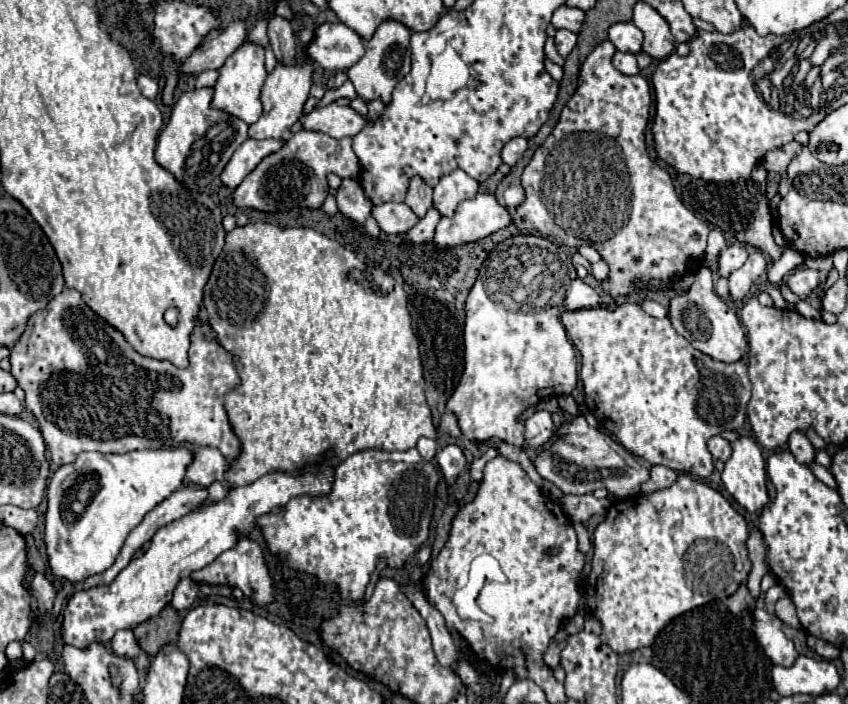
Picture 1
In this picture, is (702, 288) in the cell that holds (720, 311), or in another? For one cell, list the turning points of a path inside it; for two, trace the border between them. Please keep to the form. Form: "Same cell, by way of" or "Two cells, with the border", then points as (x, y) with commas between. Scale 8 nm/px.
Same cell, by way of (709, 300)

